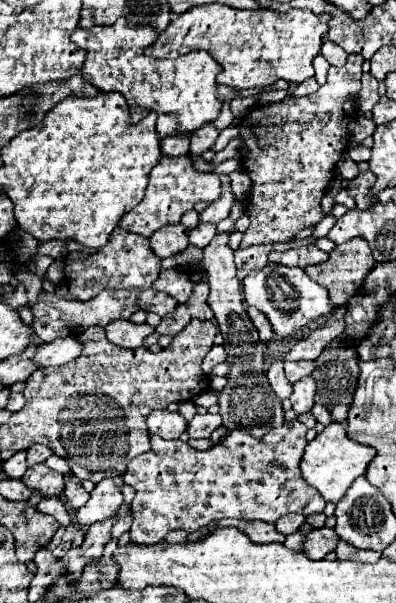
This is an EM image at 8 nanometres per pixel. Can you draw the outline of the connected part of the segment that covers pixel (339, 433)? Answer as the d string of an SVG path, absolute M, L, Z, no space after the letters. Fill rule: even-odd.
M333 422L329 426L325 426L323 432L319 432L313 442L307 444L303 460L301 460L301 474L313 488L317 488L321 492L321 496L327 502L337 504L343 498L343 494L349 490L353 480L365 474L367 464L375 458L375 454L377 454L375 448L349 440L343 424Z

